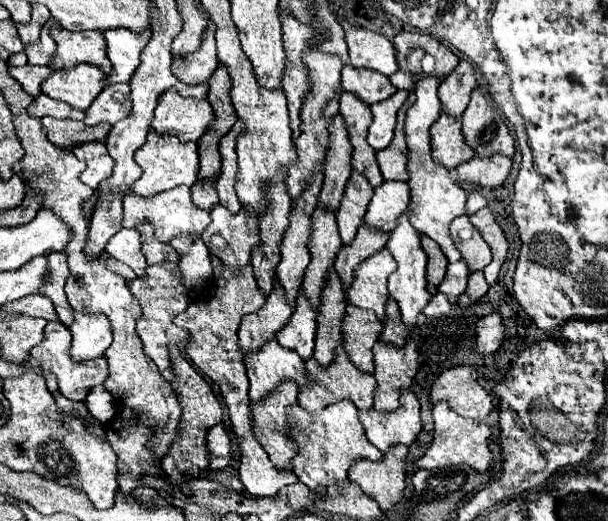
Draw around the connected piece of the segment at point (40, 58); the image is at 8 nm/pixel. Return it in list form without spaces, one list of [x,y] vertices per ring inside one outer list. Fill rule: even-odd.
[[[50,18],[48,24],[44,26],[44,30],[42,30],[40,42],[36,42],[36,44],[32,44],[32,46],[26,48],[26,56],[28,56],[28,62],[30,62],[30,64],[44,64],[44,66],[48,66],[50,60],[54,58],[56,44],[54,44],[54,40],[52,40],[52,36],[50,36],[48,26],[56,26],[56,28],[58,28],[58,22]]]

